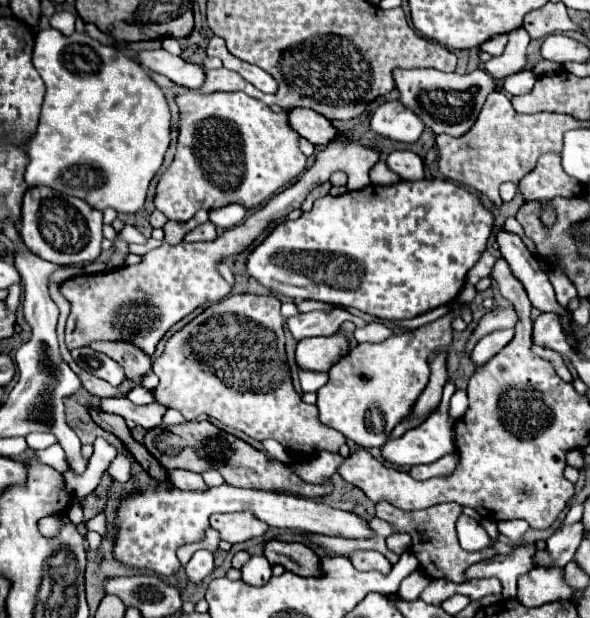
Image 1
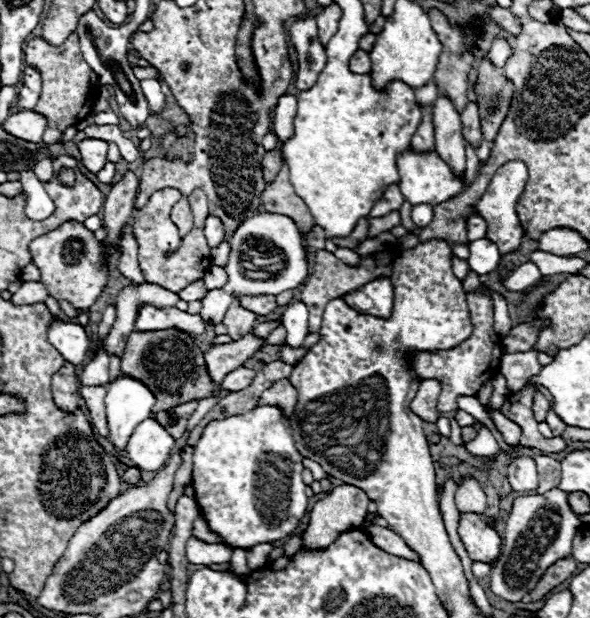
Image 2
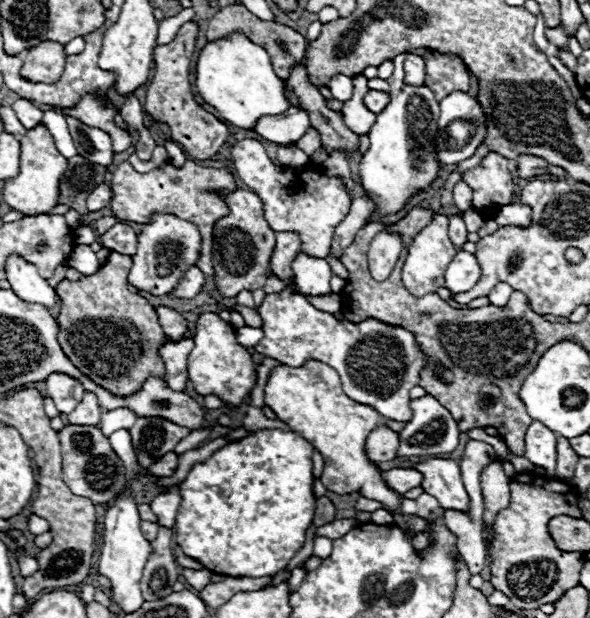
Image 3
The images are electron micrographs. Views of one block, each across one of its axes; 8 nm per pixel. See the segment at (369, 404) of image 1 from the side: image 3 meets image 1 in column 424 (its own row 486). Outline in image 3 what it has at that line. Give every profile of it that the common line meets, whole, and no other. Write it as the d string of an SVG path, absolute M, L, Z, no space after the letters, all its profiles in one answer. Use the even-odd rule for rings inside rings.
M308 360L302 368L276 366L270 372L270 378L264 388L264 404L270 406L276 416L290 426L292 432L298 432L306 438L326 460L326 470L320 476L320 482L336 494L360 492L364 498L378 500L390 510L396 510L400 504L400 494L392 492L380 472L374 468L364 454L364 442L368 434L378 426L382 416L364 404L350 400L342 392L340 376L334 368Z

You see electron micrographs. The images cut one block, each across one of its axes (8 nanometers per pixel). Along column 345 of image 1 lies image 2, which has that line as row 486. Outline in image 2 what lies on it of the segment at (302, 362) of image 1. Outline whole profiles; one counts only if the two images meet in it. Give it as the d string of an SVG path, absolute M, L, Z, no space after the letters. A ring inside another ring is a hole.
M336 486L324 500L316 502L316 506L310 512L310 524L304 532L304 546L310 548L326 548L340 532L346 532L350 528L358 528L364 518L368 516L368 502L370 498L366 496L364 490L356 488L356 486Z

